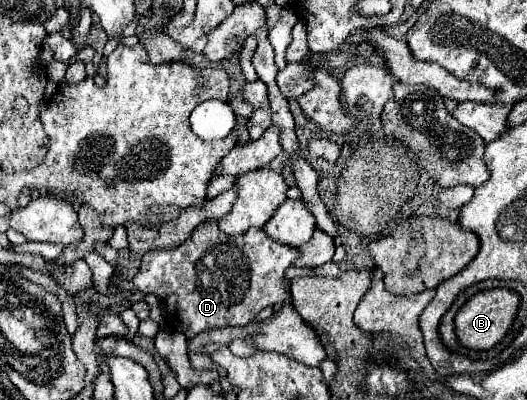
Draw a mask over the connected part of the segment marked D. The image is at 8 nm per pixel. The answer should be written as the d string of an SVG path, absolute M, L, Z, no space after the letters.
M210 220L202 222L184 244L176 248L146 252L142 256L142 264L133 279L133 284L142 294L156 294L158 298L162 298L168 308L166 324L169 326L170 320L173 331L182 332L188 338L192 338L200 332L214 328L246 326L260 314L262 308L288 302L288 294L282 288L282 276L284 270L300 258L298 254L298 248L272 240L264 230L250 228L246 234L230 236L218 228L216 220Z

